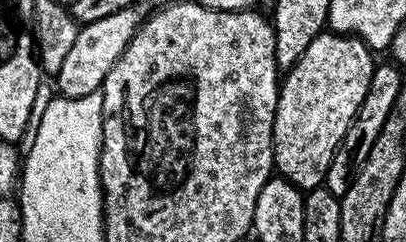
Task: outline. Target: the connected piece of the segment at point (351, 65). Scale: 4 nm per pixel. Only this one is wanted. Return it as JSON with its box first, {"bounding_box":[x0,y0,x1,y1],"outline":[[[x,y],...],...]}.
{"bounding_box":[273,31,375,191],"outline":[[[323,31],[311,39],[311,47],[292,69],[284,74],[277,94],[277,114],[273,124],[273,163],[276,172],[302,191],[324,186],[327,167],[331,167],[333,153],[339,147],[347,127],[355,119],[367,91],[375,68],[374,54],[359,37],[347,37],[332,31]]]}

